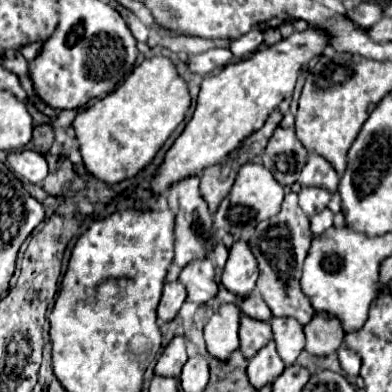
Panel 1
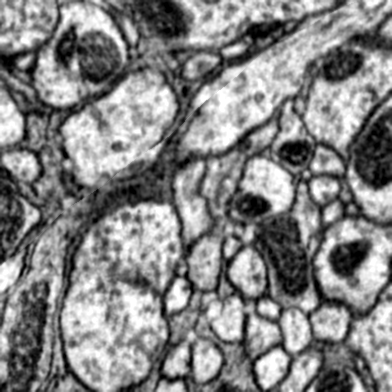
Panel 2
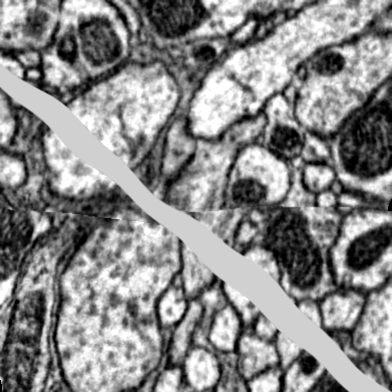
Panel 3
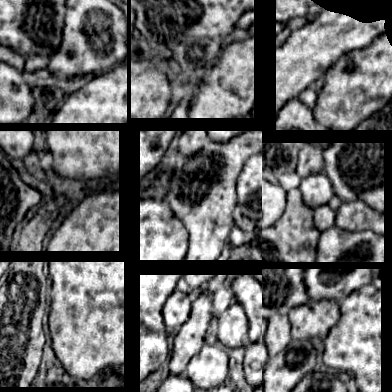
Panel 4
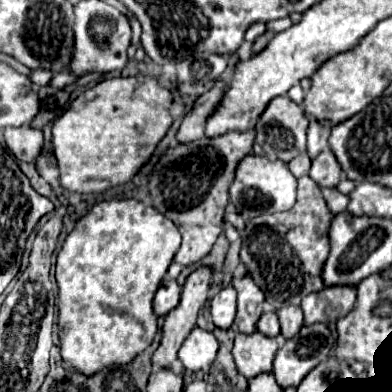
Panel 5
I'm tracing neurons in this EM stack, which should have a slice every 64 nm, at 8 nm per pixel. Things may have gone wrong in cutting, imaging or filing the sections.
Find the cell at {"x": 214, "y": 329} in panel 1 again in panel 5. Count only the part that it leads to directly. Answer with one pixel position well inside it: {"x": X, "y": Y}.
{"x": 224, "y": 308}

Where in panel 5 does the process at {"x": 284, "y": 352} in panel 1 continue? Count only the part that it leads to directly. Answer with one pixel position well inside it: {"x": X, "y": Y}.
{"x": 291, "y": 319}

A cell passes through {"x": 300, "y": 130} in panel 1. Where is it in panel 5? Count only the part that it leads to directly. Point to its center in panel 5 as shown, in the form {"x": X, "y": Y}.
{"x": 348, "y": 83}

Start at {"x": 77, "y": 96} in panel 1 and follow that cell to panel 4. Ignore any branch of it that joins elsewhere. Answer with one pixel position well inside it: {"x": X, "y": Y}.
{"x": 94, "y": 33}

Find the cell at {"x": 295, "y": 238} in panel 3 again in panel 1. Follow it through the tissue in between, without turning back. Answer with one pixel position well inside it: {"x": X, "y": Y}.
{"x": 282, "y": 242}

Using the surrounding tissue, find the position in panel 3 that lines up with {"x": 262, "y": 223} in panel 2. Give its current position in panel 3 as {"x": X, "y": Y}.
{"x": 276, "y": 214}

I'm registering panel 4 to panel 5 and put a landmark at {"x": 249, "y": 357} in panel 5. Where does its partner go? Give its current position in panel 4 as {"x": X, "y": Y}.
{"x": 258, "y": 370}

